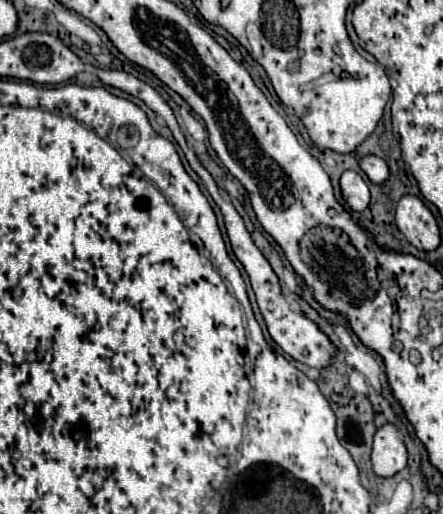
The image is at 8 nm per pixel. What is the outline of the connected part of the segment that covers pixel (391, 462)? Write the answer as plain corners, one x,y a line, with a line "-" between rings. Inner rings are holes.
385,423
377,429
373,441
373,471
379,477
393,477
407,465
407,447
401,433
393,423

